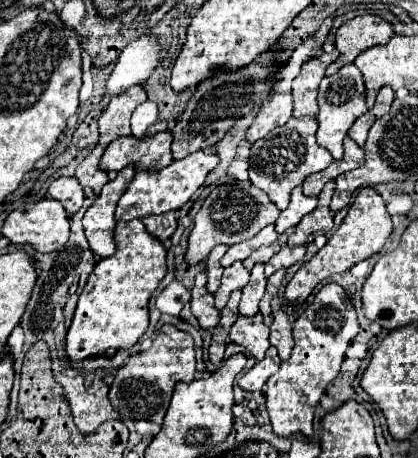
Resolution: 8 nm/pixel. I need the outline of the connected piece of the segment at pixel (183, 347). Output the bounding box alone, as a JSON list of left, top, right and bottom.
[110,325,196,423]

